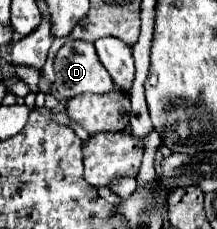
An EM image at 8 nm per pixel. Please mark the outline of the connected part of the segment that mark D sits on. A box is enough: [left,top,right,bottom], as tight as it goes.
[54,39,114,99]

